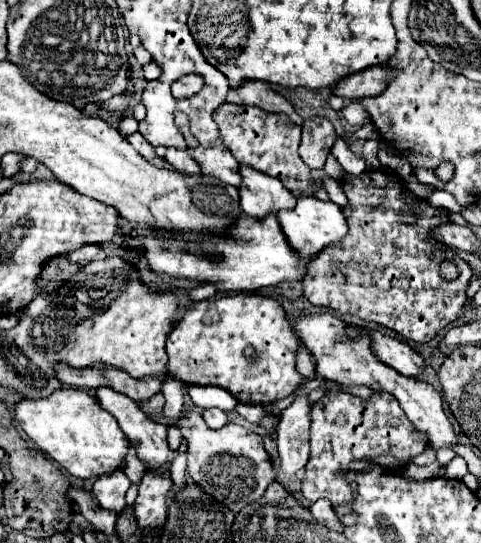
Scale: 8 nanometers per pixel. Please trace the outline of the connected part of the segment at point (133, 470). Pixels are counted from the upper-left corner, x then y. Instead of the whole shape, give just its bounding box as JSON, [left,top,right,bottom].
[123,441,145,484]

